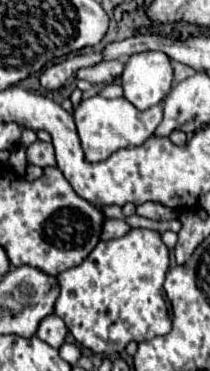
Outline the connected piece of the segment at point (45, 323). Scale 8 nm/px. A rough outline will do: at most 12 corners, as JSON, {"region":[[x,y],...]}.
{"region":[[55,314],[39,322],[37,336],[53,348],[65,342],[67,328]]}

